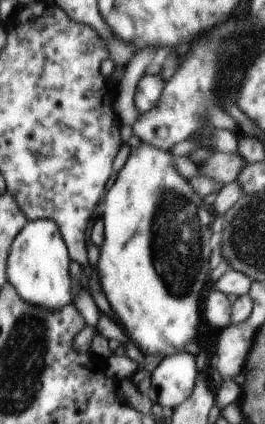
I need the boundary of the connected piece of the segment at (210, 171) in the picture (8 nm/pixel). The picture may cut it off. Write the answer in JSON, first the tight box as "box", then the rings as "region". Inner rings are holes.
{"box":[197,151,248,186],"region":[[[238,151],[234,153],[214,152],[197,167],[197,175],[216,179],[222,186],[238,177],[240,169],[248,165]]]}

